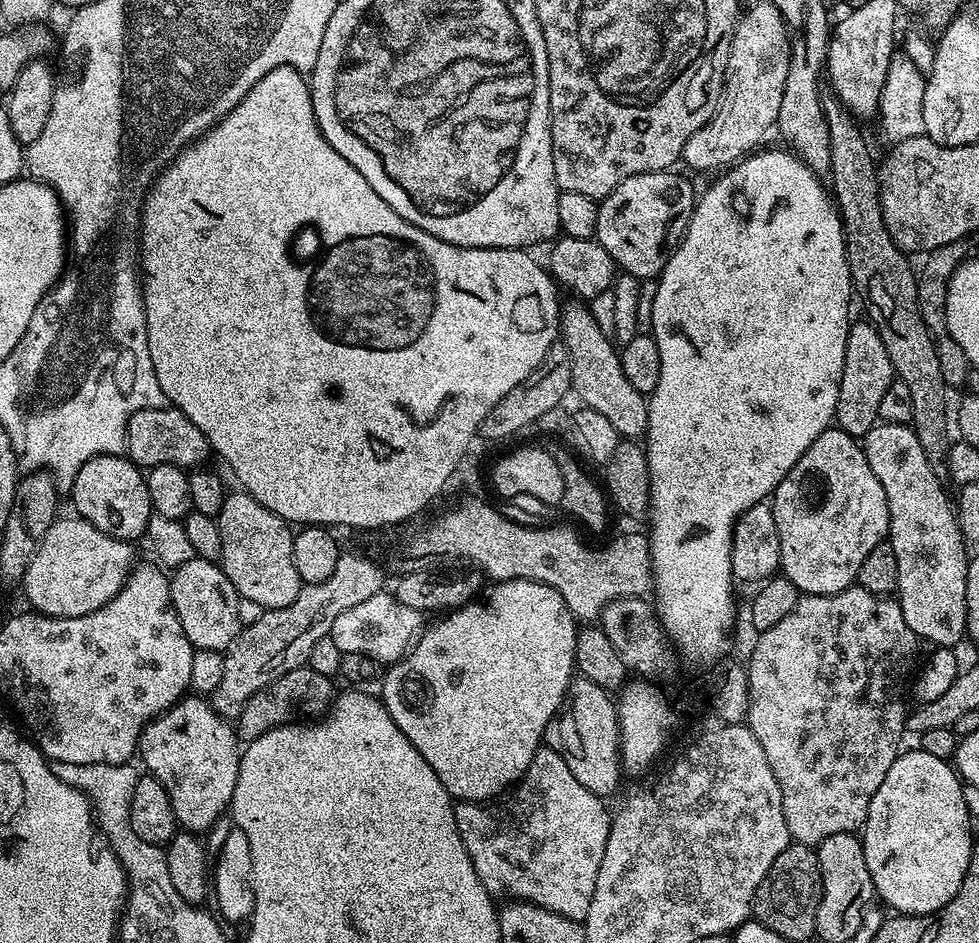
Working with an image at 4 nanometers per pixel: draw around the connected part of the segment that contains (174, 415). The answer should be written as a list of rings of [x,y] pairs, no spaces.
[[[169,406],[143,408],[132,415],[128,423],[126,455],[133,464],[144,470],[163,464],[196,470],[207,465],[204,463],[207,462],[208,456],[210,457],[210,449],[202,430],[198,430],[198,426],[194,426],[194,422],[190,422],[190,418],[182,414],[182,410]]]

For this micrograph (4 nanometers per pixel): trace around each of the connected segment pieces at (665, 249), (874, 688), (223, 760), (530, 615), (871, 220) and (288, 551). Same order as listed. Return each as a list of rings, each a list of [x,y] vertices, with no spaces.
[[[676,170],[634,174],[634,178],[626,178],[626,182],[599,201],[598,226],[594,238],[606,246],[617,269],[624,271],[625,268],[640,282],[659,277],[690,226],[697,199],[698,192],[692,189],[691,182],[679,176]]]
[[[859,586],[847,588],[833,596],[801,595],[794,610],[790,610],[790,614],[786,614],[786,618],[782,618],[778,626],[770,626],[770,630],[759,633],[755,638],[756,645],[748,656],[748,664],[746,663],[748,674],[746,723],[754,738],[758,738],[758,743],[762,745],[762,751],[766,753],[766,762],[770,762],[770,770],[774,770],[774,778],[778,778],[778,786],[782,790],[782,810],[786,814],[789,837],[797,844],[818,846],[832,834],[855,833],[863,829],[870,810],[870,798],[874,798],[874,790],[882,786],[882,778],[886,778],[886,770],[894,766],[897,756],[902,751],[900,739],[906,736],[904,687],[907,684],[909,687],[910,677],[918,660],[918,637],[914,634],[914,630],[910,630],[910,626],[906,626],[906,618],[902,618],[899,599],[891,595],[875,596],[870,590]]]
[[[196,694],[185,695],[172,708],[167,708],[160,716],[153,718],[140,735],[138,749],[139,763],[146,769],[147,775],[153,776],[166,790],[177,825],[183,831],[193,834],[207,833],[214,822],[218,822],[218,818],[229,811],[234,786],[238,782],[241,755],[242,748],[238,743],[235,727],[217,714],[207,699]]]
[[[506,580],[497,583],[496,588],[492,588],[488,592],[488,597],[485,600],[473,599],[471,602],[464,602],[459,605],[455,610],[449,614],[445,620],[436,620],[428,627],[425,627],[421,631],[417,641],[412,645],[409,653],[404,659],[400,660],[397,664],[391,665],[383,673],[382,685],[384,684],[384,693],[382,693],[382,699],[386,710],[390,714],[390,718],[394,718],[394,722],[398,726],[398,730],[402,730],[402,734],[406,734],[406,738],[410,738],[410,742],[414,746],[414,750],[418,750],[422,754],[422,758],[426,758],[426,762],[430,762],[430,766],[434,770],[434,774],[438,774],[438,778],[442,782],[442,786],[446,786],[446,790],[449,794],[460,802],[488,802],[496,796],[499,792],[507,793],[509,789],[513,787],[520,779],[524,777],[524,771],[530,766],[530,762],[534,758],[534,754],[539,748],[542,747],[542,741],[544,739],[544,731],[546,726],[552,719],[556,716],[556,711],[559,710],[561,702],[564,700],[564,696],[568,693],[568,687],[572,685],[574,679],[574,673],[577,671],[576,667],[576,633],[578,631],[578,621],[575,616],[573,616],[572,611],[566,606],[566,602],[562,598],[562,594],[558,594],[556,588],[551,588],[549,584],[539,584],[537,580]]]
[[[821,91],[820,101],[826,126],[830,130],[830,188],[844,226],[844,245],[852,287],[855,295],[864,299],[868,307],[867,319],[878,330],[882,346],[886,346],[886,354],[890,354],[895,379],[906,382],[906,387],[910,389],[910,427],[918,434],[918,442],[922,442],[926,458],[930,458],[932,465],[940,466],[947,461],[950,447],[950,404],[948,408],[948,392],[936,353],[937,341],[919,312],[917,273],[908,261],[911,259],[894,242],[894,238],[890,238],[890,230],[882,218],[878,164],[872,161],[872,152],[856,125],[859,124],[857,117],[831,91]]]
[[[229,491],[222,502],[218,517],[222,534],[222,554],[218,561],[226,578],[234,582],[241,601],[257,604],[257,609],[290,606],[302,587],[298,570],[294,570],[293,529],[288,521],[266,510],[249,492]]]

